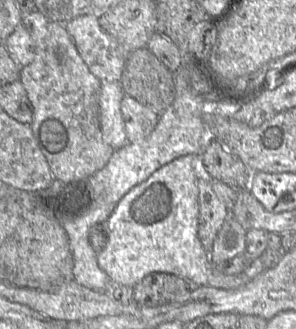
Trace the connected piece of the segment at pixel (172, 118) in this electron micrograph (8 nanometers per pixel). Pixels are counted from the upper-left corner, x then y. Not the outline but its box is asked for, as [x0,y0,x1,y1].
[49,64,213,293]

